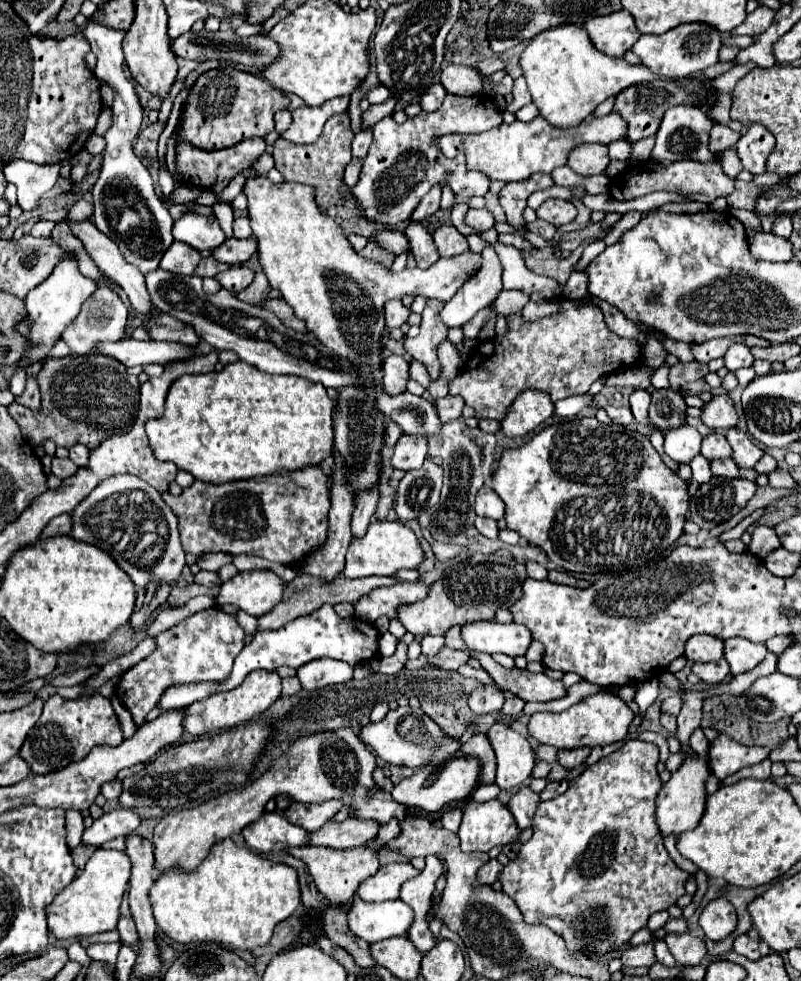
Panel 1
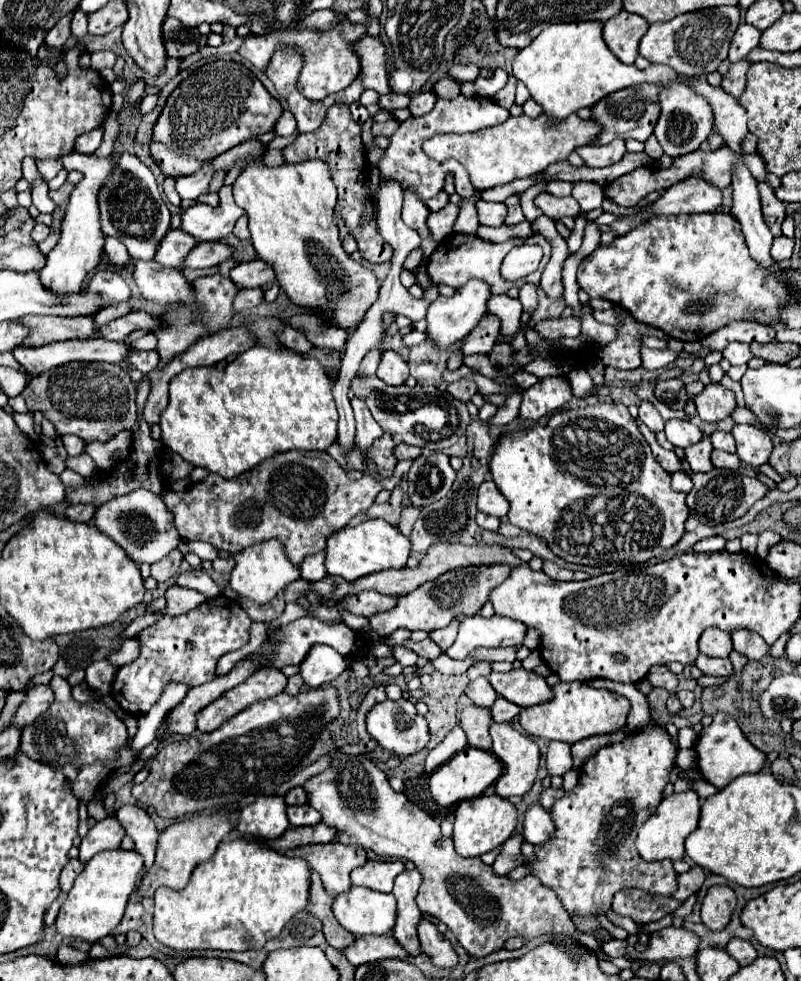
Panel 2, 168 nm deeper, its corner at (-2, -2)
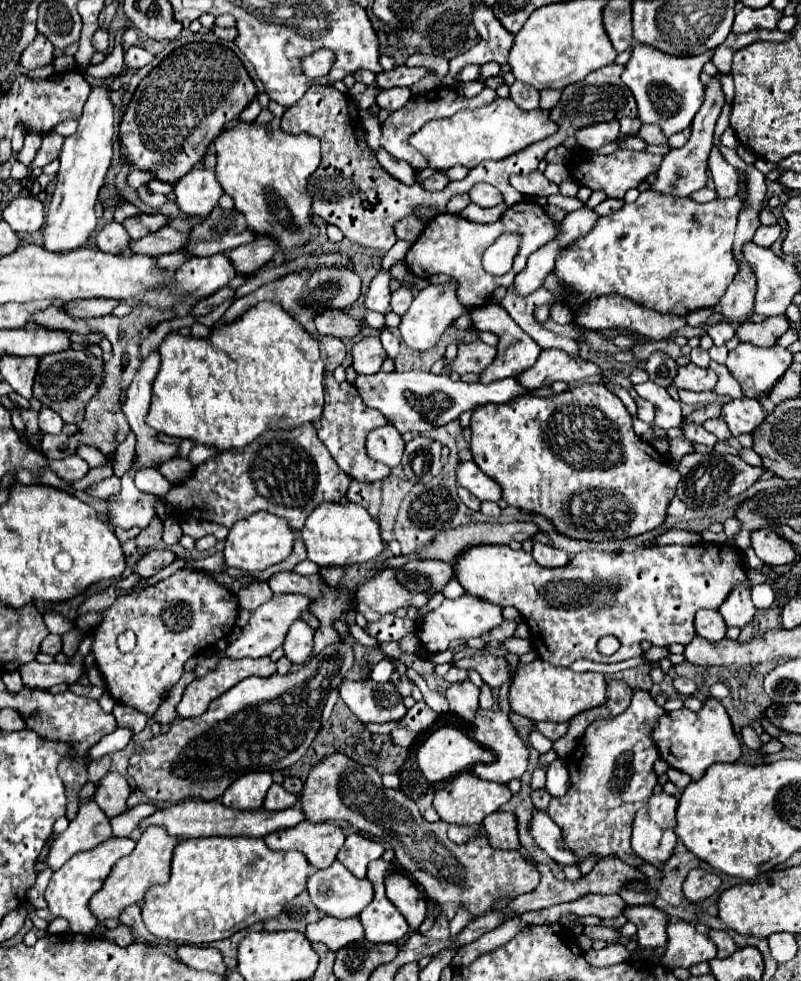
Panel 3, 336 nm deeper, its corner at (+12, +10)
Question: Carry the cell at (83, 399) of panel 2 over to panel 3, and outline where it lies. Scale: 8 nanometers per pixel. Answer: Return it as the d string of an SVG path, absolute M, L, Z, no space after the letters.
M74 349L58 351L40 359L38 373L34 377L34 397L40 399L44 407L56 411L64 419L64 423L74 423L78 421L78 415L84 411L84 405L98 393L104 381L102 375L104 375L102 359Z

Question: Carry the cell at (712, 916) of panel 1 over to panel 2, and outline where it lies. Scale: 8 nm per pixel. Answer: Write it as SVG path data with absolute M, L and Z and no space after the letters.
M714 885L708 889L702 901L702 923L712 931L720 931L730 923L734 907L736 907L734 891L728 885Z

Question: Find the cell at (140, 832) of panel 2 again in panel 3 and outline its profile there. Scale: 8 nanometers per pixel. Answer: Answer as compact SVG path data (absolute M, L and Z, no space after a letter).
M108 773L100 781L100 787L96 789L94 801L98 803L98 807L104 811L108 819L114 819L128 811L128 805L126 805L128 795L130 795L128 781L118 773Z

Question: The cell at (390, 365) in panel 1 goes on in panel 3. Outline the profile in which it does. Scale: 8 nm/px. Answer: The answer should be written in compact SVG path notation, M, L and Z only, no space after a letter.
M366 337L354 345L352 357L354 357L352 367L356 369L356 373L374 375L382 369L382 363L388 359L388 353L384 351L378 337Z

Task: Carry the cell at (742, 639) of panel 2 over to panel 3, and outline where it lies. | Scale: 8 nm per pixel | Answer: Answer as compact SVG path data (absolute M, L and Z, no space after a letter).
M738 587L738 591L732 591L726 603L722 603L718 611L728 627L740 627L740 629L746 627L756 615L756 607L752 605L750 599L750 589Z

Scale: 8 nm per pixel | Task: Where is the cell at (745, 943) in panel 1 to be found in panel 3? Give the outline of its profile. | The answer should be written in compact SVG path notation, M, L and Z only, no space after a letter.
M710 929L710 939L714 941L714 945L718 947L718 957L724 959L724 957L730 957L734 951L736 951L736 943L732 941L732 937L726 933L726 931L714 931Z

